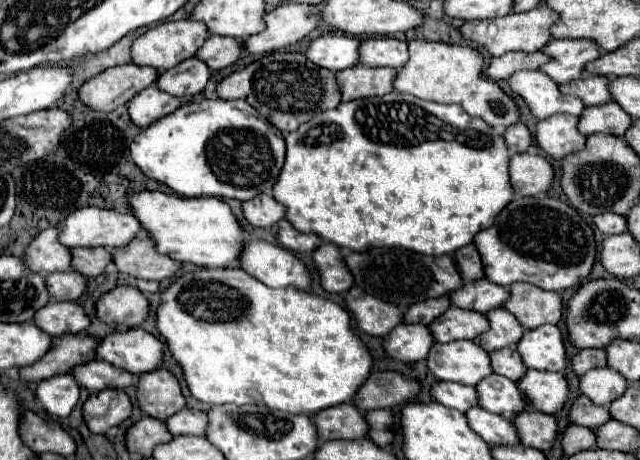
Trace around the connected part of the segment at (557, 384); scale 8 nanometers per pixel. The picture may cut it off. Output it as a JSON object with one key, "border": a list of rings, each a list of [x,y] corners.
{"border":[[[529,369],[517,385],[533,403],[533,407],[547,415],[559,413],[569,397],[569,383],[563,373]]]}

